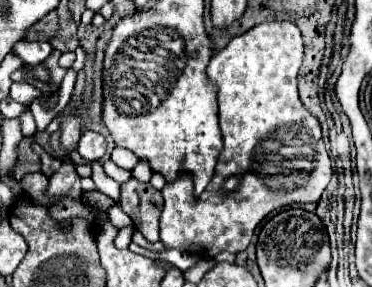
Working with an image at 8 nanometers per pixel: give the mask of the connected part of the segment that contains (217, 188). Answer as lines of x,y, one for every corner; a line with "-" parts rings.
263,22
259,26
253,26
251,30
247,30
245,34
241,36
235,36
221,52
217,52
209,66
207,66
207,78
211,80
211,84
215,84
219,90
217,90
217,102
219,102
219,122
221,122
221,130
223,130
223,138
225,138
225,148
219,156
219,162
215,166
215,176
211,178
209,186
205,188
205,192
197,198
193,196
193,174
191,172
179,172
179,176
171,182
165,184
165,188
161,190
163,198
165,198
165,208
163,208
163,214
161,214
161,242
167,246
167,248
179,248
179,250
185,250
185,252
191,252
191,254
197,254
201,258
213,258
217,256
219,252
227,250
231,254
237,254
241,250
245,250
251,242
251,236
253,236
253,230
257,228
257,224
273,210
281,208
281,206
287,206
287,204
301,204
301,202
317,202
321,198
321,194
325,192
329,180
331,180
331,172
333,172
333,166
331,166
331,158
325,150
325,144
321,140
321,126
319,126
319,120
309,114
305,110
305,106
301,104
299,96
297,96
297,72
299,72
299,66
301,66
301,58
303,58
303,42
301,42
301,32
299,28
293,24
293,22

